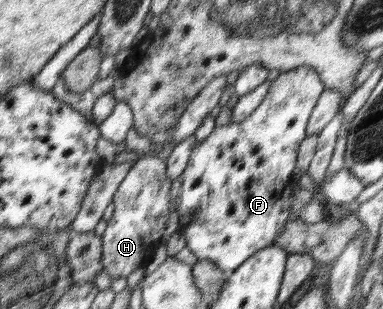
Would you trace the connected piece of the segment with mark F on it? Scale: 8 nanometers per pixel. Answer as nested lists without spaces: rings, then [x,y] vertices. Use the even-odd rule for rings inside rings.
[[[300,66],[287,72],[281,73],[276,79],[270,82],[269,90],[265,95],[265,100],[257,105],[257,109],[248,117],[237,124],[229,123],[228,125],[213,128],[213,132],[205,138],[205,141],[197,142],[195,149],[191,153],[187,162],[187,167],[183,171],[183,183],[180,190],[179,204],[179,229],[183,232],[185,240],[187,240],[187,248],[198,259],[205,260],[206,258],[212,260],[228,277],[238,266],[241,266],[249,256],[255,255],[257,252],[267,248],[267,246],[275,245],[277,240],[277,233],[284,229],[283,225],[287,221],[291,221],[289,217],[289,201],[290,194],[293,192],[293,183],[295,183],[293,170],[296,165],[298,150],[302,141],[307,137],[306,127],[311,117],[312,111],[316,103],[319,101],[321,93],[325,90],[323,82],[319,78],[317,71],[308,66]]]

